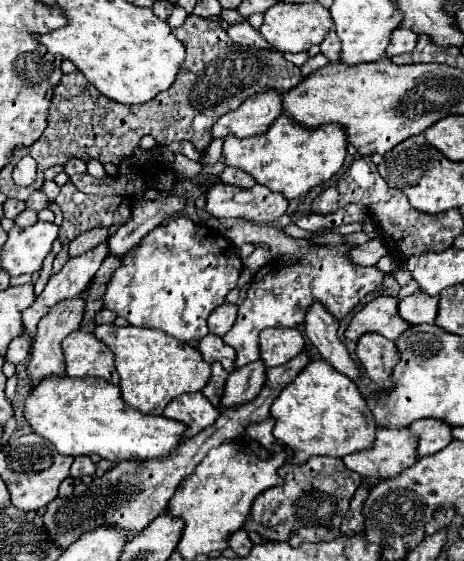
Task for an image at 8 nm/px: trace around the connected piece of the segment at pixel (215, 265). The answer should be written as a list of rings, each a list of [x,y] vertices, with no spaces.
[[[177,217],[165,225],[155,227],[121,259],[121,267],[111,275],[105,287],[103,307],[117,313],[119,317],[125,317],[135,327],[161,329],[179,341],[201,339],[209,333],[209,313],[225,303],[225,297],[237,285],[241,271],[243,263],[239,249],[233,243],[229,243],[221,233],[213,233],[207,225],[195,225],[187,217]]]

